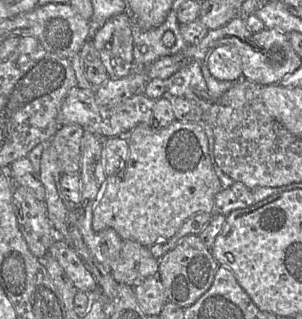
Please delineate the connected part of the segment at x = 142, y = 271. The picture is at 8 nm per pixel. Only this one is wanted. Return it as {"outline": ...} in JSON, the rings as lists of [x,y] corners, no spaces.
{"outline":[[[123,240],[118,259],[111,267],[111,273],[118,284],[135,286],[148,277],[158,275],[159,260],[154,258],[149,248],[131,240]]]}

